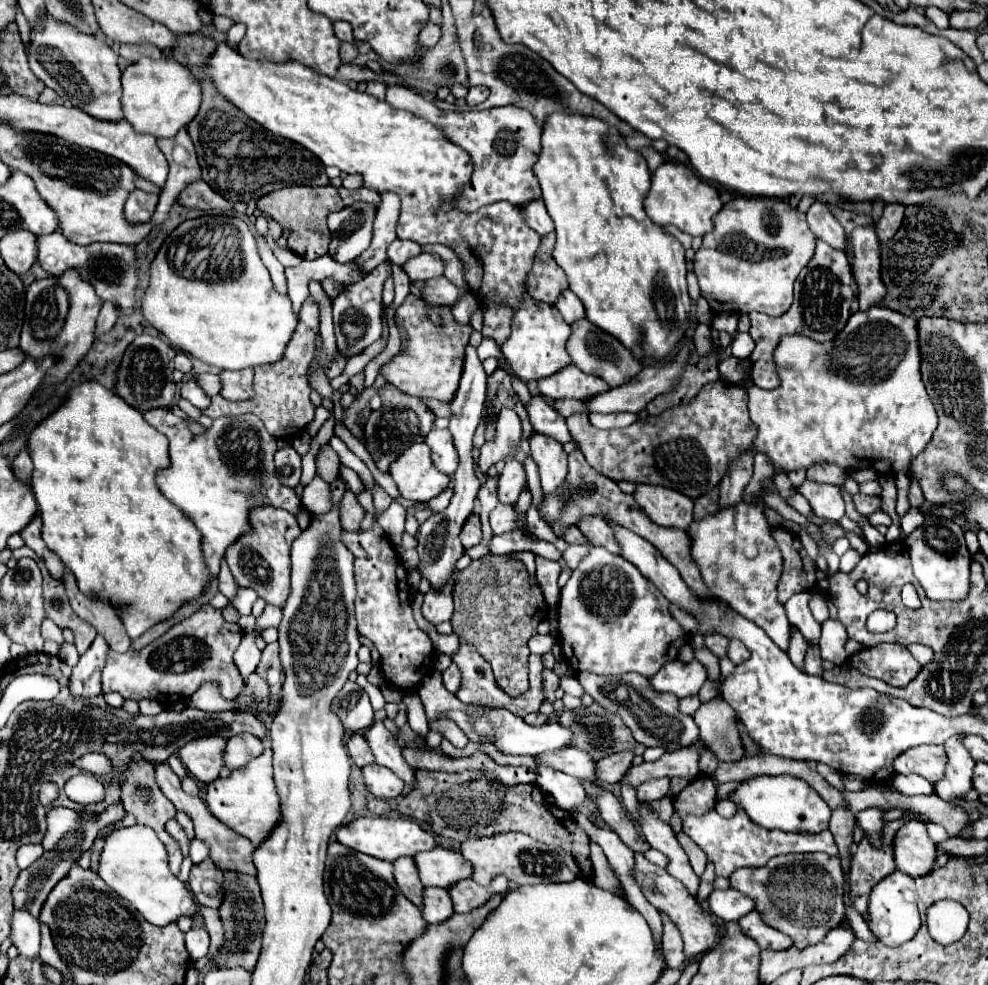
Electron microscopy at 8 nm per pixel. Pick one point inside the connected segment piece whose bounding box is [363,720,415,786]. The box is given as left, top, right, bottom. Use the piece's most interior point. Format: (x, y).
(385, 749)

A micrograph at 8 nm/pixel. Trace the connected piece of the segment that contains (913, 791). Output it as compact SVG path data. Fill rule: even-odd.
M897 774L897 776L889 782L889 786L891 786L893 790L899 790L900 793L907 795L933 794L933 784L927 782L923 776L915 776L915 774L911 774L911 776L901 776L901 774Z

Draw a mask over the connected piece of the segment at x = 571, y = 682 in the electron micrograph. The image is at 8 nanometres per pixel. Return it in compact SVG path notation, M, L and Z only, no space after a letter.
M569 670L567 674L559 676L559 688L565 692L565 694L571 694L571 696L581 696L583 694L583 688L579 684L579 680L575 678L575 674Z

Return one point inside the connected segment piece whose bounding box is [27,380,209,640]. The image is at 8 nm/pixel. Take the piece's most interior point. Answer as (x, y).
(95, 457)

